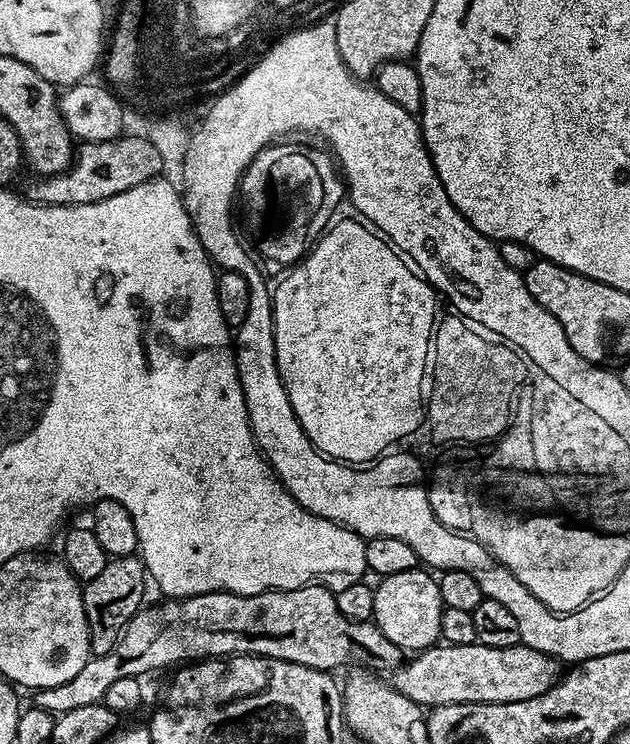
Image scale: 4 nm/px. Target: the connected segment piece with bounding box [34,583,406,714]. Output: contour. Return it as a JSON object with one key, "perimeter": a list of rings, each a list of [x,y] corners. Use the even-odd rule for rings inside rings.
{"perimeter":[[[307,584],[301,588],[249,596],[233,592],[207,592],[183,598],[164,598],[161,601],[161,604],[148,604],[138,609],[125,626],[114,652],[92,656],[82,670],[79,670],[74,678],[70,678],[70,682],[62,682],[62,686],[39,689],[35,693],[35,707],[53,714],[90,708],[103,701],[106,690],[110,690],[110,686],[114,686],[118,678],[144,678],[147,672],[152,672],[155,668],[171,669],[181,662],[196,662],[208,657],[265,656],[310,666],[323,672],[332,672],[339,664],[371,665],[376,670],[395,670],[406,660],[404,649],[394,646],[394,642],[390,642],[390,638],[386,638],[386,634],[382,634],[382,630],[378,630],[378,626],[372,620],[346,618],[346,614],[338,610],[336,593],[323,584]]]}

